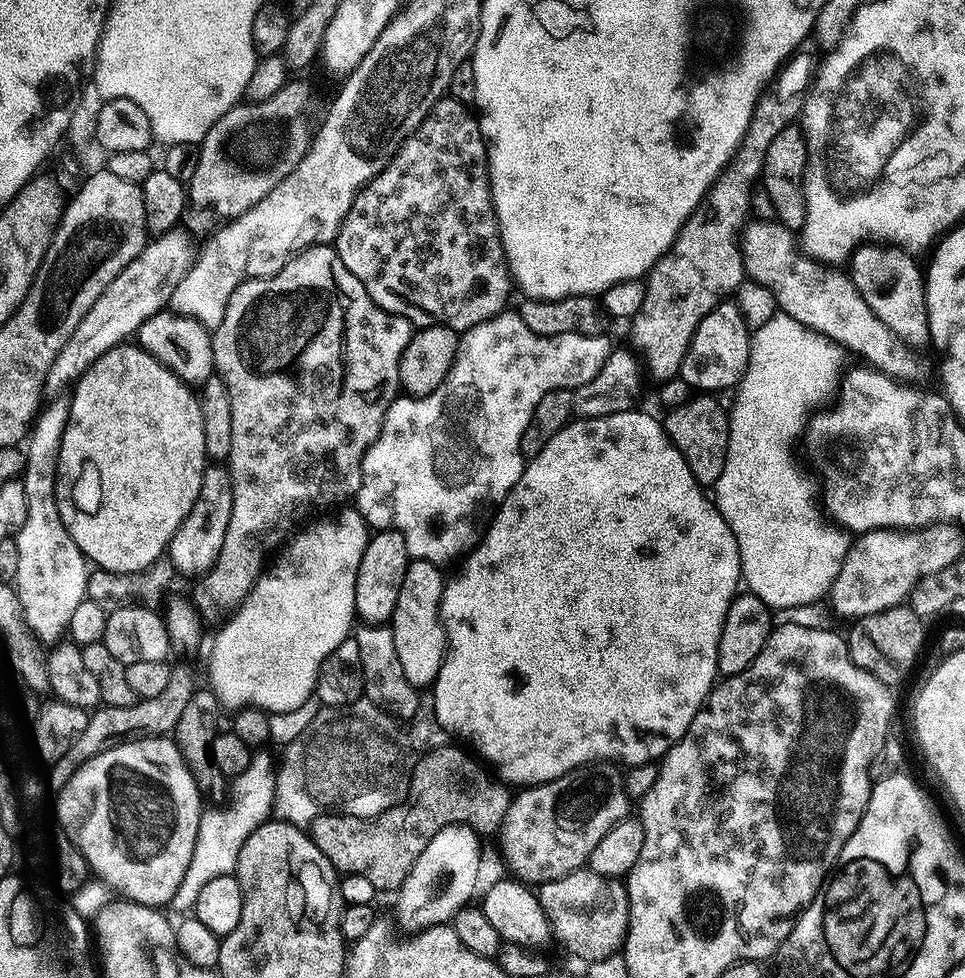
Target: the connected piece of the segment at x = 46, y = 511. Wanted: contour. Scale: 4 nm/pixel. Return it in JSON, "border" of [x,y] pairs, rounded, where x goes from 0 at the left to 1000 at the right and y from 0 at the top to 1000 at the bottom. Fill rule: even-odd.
{"border":[[[58,403],[42,416],[28,447],[27,471],[23,484],[28,509],[28,530],[16,548],[19,558],[19,587],[15,597],[24,618],[29,639],[45,656],[55,657],[74,639],[79,621],[90,610],[90,570],[73,549],[60,522],[58,491],[64,444],[73,427],[74,408]]]}

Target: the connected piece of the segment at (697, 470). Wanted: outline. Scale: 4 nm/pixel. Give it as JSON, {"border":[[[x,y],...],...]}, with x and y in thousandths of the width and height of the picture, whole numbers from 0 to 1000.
{"border":[[[721,403],[707,415],[695,418],[692,426],[687,426],[688,441],[692,443],[696,454],[711,468],[711,476],[715,476],[715,485],[719,485],[726,497],[740,497],[748,485],[748,476],[752,476],[752,460],[756,448],[754,435],[755,418],[745,413],[738,403]]]}

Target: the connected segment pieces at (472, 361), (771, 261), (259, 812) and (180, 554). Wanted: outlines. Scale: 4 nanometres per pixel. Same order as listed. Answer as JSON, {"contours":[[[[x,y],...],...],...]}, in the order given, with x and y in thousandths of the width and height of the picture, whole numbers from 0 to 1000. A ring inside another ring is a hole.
{"contours":[[[[535,317],[517,319],[512,325],[508,325],[504,329],[495,329],[495,333],[484,336],[477,344],[470,374],[466,374],[458,395],[454,395],[454,399],[450,399],[446,404],[434,407],[422,403],[411,404],[409,411],[400,419],[392,448],[379,460],[375,472],[375,493],[368,505],[367,517],[381,535],[382,541],[409,541],[417,545],[423,567],[428,573],[440,573],[447,577],[463,579],[467,573],[476,574],[484,569],[502,549],[502,543],[506,540],[512,527],[511,520],[522,512],[524,505],[528,505],[533,493],[537,493],[537,489],[541,485],[545,467],[537,461],[537,452],[541,448],[541,440],[545,440],[545,436],[553,423],[553,415],[558,415],[562,403],[566,403],[570,399],[582,399],[583,397],[596,399],[599,395],[611,391],[611,387],[616,387],[616,382],[620,382],[620,378],[624,378],[628,366],[636,358],[636,352],[633,352],[630,347],[629,343],[608,344],[602,339],[578,342],[577,344],[555,342],[553,337],[549,337],[549,333],[541,327],[538,318]]],[[[780,224],[772,228],[765,242],[774,285],[794,292],[802,301],[804,313],[819,325],[831,329],[846,339],[859,344],[868,354],[875,352],[896,364],[910,380],[934,391],[949,391],[953,384],[953,368],[948,359],[937,352],[897,313],[893,301],[885,292],[882,281],[867,273],[851,270],[827,256],[823,239],[804,225]]],[[[274,767],[266,768],[261,774],[259,783],[255,783],[251,791],[239,794],[238,809],[235,811],[236,823],[233,826],[220,826],[217,830],[215,827],[208,833],[199,880],[193,890],[193,898],[184,902],[182,917],[177,923],[177,927],[183,928],[187,935],[202,929],[205,914],[216,902],[244,893],[248,874],[255,865],[255,857],[259,857],[259,853],[263,853],[263,849],[267,849],[267,845],[272,845],[282,834],[286,787],[287,782],[284,777],[281,777]]],[[[216,476],[209,485],[209,501],[205,501],[205,509],[193,526],[189,538],[174,555],[173,572],[178,574],[183,586],[206,591],[217,585],[230,562],[230,550],[234,550],[234,538],[238,535],[238,526],[242,517],[242,501],[235,478]]]]}

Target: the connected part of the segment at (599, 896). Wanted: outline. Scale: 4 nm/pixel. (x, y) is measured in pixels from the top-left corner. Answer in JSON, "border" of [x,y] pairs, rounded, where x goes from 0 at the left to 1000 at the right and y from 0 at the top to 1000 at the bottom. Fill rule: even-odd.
{"border":[[[603,887],[577,900],[559,905],[562,930],[580,960],[604,984],[639,976],[651,958],[651,910],[646,899],[616,894]]]}

